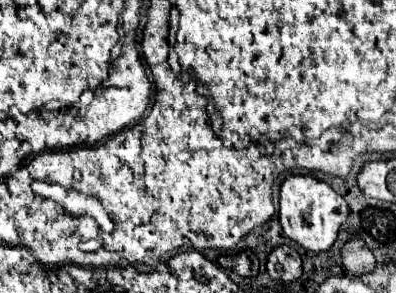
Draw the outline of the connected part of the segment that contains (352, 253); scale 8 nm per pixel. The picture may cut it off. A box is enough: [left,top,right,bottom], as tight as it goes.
[341,236,375,276]

